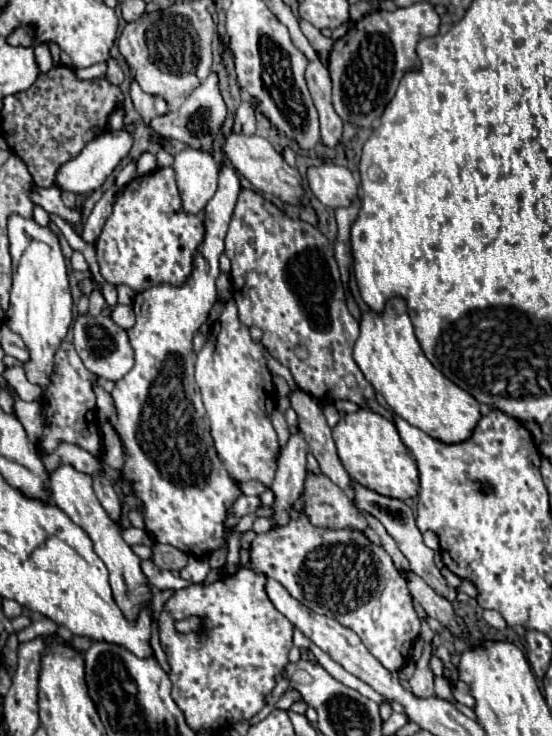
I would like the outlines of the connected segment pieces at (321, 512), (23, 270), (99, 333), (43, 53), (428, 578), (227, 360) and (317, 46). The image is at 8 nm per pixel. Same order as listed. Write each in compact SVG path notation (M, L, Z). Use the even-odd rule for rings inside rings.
M308 472L304 484L304 498L306 498L304 512L310 516L312 524L328 528L348 526L348 528L358 528L360 532L368 528L368 522L358 512L358 508L324 474L314 476Z
M12 214L8 218L8 240L14 270L10 310L6 314L8 326L12 332L22 336L22 340L30 348L30 360L24 364L28 380L46 388L46 384L50 384L50 372L54 372L54 352L68 334L68 328L74 318L66 262L54 230L50 226L36 224L34 218Z
M106 310L98 318L92 318L90 314L76 318L76 322L74 322L74 346L76 346L76 352L82 358L84 366L98 378L116 382L124 374L128 374L130 368L134 366L134 352L130 348L126 330L118 328L106 316Z
M40 44L34 48L34 54L36 54L36 62L40 66L40 72L46 74L50 68L52 68L52 56L50 56L50 50L46 48L46 44Z
M352 482L352 484L354 484L358 508L364 510L364 512L370 512L372 516L376 516L376 518L384 524L384 528L386 528L388 534L396 540L396 544L398 544L398 548L402 550L402 554L408 558L412 572L418 574L436 594L440 594L442 598L446 598L446 600L450 600L450 602L456 602L456 596L458 596L458 594L456 594L456 588L452 588L452 586L446 582L446 578L442 576L442 572L434 566L434 560L432 560L432 558L434 558L434 550L430 550L430 548L424 546L422 534L420 534L420 530L416 528L416 522L414 522L414 512L412 512L412 508L406 506L402 500L394 500L394 498L376 494L376 492L372 492L372 490L356 484L356 482Z
M228 300L220 318L212 324L212 334L206 346L198 352L196 384L200 386L202 402L210 416L210 432L216 452L230 476L236 482L260 480L270 488L276 474L280 444L270 422L276 388L272 384L264 352L266 348L262 342L254 342L248 326L240 322L236 302Z
M306 20L300 22L300 28L302 28L304 36L308 38L308 42L312 44L312 48L318 52L318 56L320 56L320 58L328 58L334 40L332 40L332 38L326 38L318 28L314 28L314 26L312 26L310 22L306 22Z

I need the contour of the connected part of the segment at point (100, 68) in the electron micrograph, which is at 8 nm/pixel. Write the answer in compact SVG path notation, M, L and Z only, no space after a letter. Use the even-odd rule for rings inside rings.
M106 62L92 65L88 68L75 69L75 75L80 80L93 80L96 78L102 78L105 76L107 69Z

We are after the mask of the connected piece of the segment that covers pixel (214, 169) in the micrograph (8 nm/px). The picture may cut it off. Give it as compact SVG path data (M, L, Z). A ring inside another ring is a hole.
M184 148L176 154L174 172L186 212L200 212L218 188L218 162L206 150Z

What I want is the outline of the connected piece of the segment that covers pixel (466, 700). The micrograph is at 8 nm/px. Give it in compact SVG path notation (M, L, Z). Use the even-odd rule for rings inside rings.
M454 682L454 696L460 704L468 706L468 708L474 708L476 706L476 700L472 698L470 694L470 688L464 684L464 682Z

